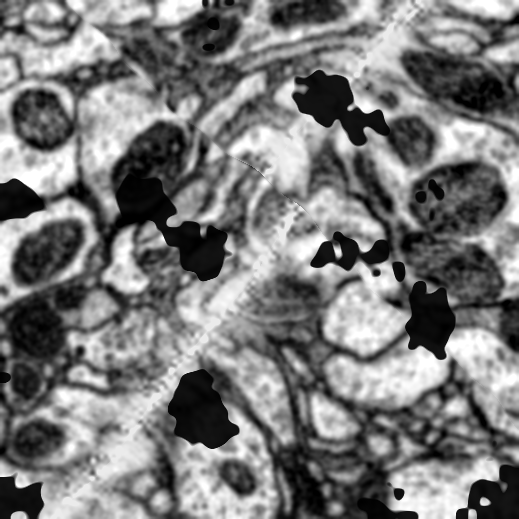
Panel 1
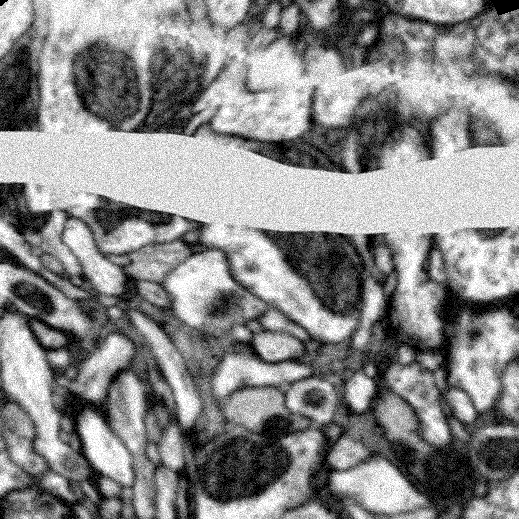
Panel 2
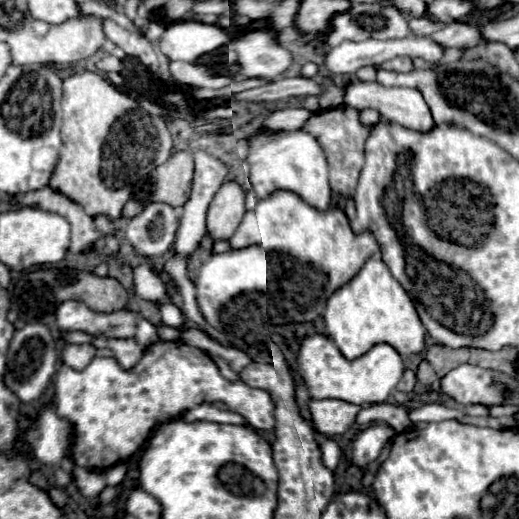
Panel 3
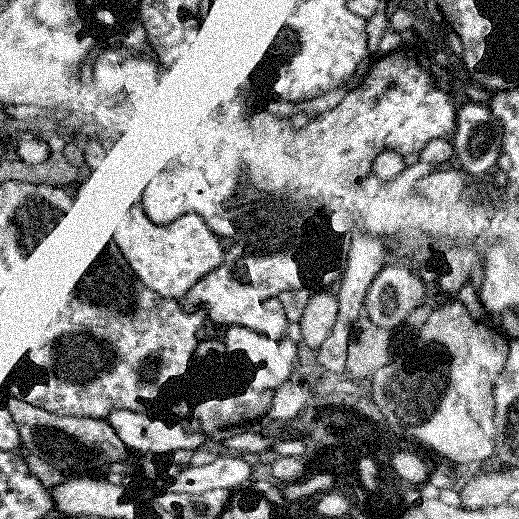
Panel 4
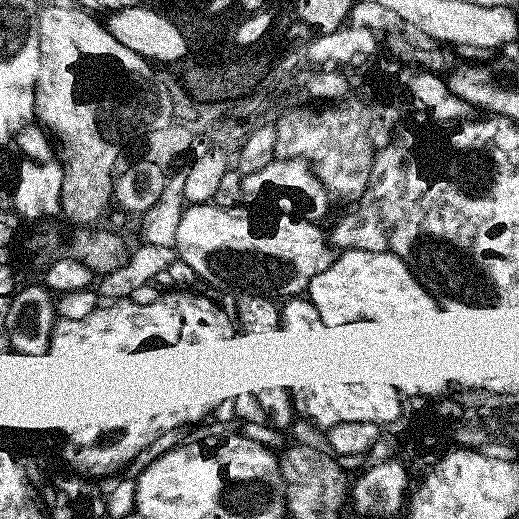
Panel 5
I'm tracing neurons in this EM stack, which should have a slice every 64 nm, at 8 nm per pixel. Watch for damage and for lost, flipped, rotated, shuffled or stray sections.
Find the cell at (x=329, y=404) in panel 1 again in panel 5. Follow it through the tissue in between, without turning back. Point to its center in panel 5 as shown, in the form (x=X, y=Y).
(x=351, y=438)

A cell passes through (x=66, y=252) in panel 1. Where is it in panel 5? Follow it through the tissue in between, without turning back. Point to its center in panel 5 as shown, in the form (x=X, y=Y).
(x=36, y=191)

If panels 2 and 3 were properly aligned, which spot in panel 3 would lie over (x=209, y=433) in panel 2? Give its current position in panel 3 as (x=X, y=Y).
(x=174, y=136)

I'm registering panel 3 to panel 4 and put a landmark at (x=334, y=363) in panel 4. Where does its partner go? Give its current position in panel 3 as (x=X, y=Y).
(x=206, y=164)

